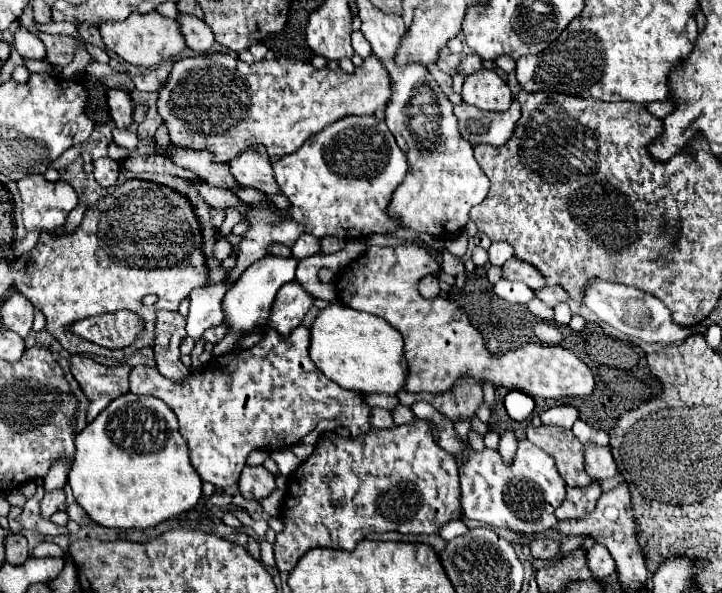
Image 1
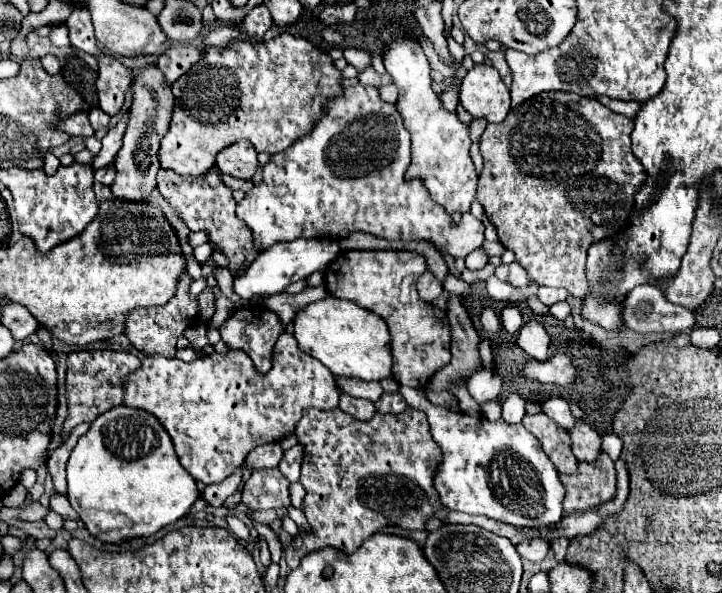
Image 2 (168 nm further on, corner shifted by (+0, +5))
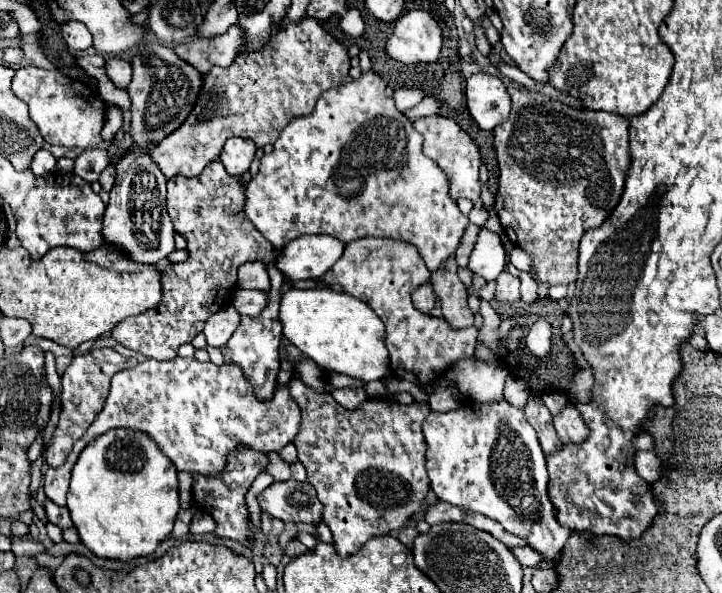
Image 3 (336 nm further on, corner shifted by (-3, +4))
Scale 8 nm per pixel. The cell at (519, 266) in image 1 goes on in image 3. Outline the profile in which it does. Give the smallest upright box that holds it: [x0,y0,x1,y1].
[497,271,519,301]

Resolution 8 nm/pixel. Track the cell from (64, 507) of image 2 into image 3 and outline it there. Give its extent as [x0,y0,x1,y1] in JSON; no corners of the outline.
[45,499,73,529]

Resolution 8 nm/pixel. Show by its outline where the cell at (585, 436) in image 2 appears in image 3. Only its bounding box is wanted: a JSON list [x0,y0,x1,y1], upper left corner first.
[553,405,589,445]

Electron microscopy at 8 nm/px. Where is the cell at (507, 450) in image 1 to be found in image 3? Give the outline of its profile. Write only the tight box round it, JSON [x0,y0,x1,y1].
[505,377,529,409]

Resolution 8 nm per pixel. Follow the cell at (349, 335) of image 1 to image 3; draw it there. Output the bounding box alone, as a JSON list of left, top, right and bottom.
[279,289,389,383]

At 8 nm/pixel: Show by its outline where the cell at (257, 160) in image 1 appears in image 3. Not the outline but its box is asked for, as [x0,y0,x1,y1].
[221,137,255,175]

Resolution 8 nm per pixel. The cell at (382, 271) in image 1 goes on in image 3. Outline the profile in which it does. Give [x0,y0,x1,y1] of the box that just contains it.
[331,237,477,385]

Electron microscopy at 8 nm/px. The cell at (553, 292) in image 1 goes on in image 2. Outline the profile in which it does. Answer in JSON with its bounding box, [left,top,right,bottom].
[538,286,568,306]

